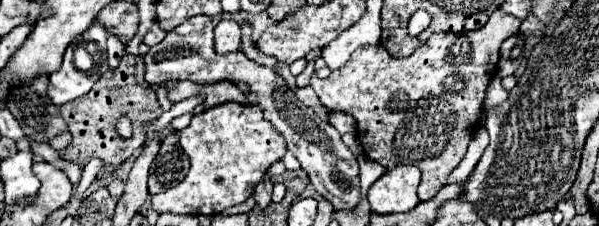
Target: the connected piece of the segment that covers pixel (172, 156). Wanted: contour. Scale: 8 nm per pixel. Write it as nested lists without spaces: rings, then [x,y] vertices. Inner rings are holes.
[[[171,132],[163,138],[159,154],[149,170],[149,194],[165,192],[177,186],[189,170],[187,154],[177,146],[177,134]]]

